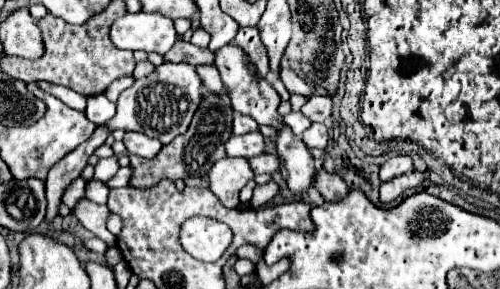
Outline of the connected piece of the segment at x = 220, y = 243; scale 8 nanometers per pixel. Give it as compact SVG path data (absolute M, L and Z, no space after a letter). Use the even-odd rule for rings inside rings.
M190 217L182 223L180 243L200 261L218 261L230 245L230 227L210 217Z

